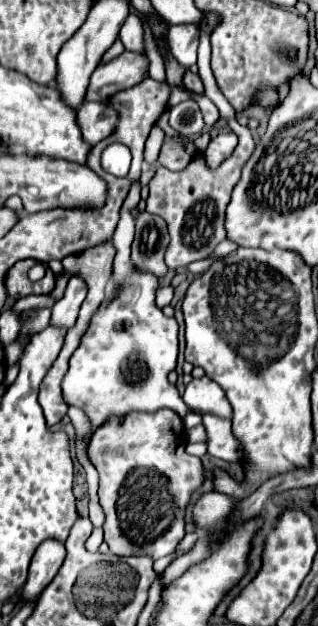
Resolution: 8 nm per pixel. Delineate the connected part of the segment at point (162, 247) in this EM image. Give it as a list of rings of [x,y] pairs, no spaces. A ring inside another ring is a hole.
[[[140,213],[136,217],[136,237],[132,243],[132,263],[138,271],[148,271],[162,279],[168,273],[164,253],[168,249],[170,235],[164,219],[152,213]]]

